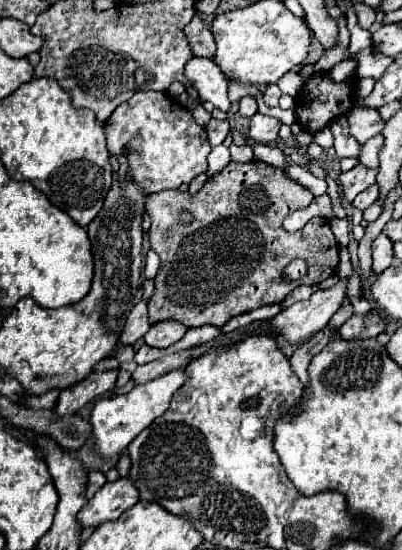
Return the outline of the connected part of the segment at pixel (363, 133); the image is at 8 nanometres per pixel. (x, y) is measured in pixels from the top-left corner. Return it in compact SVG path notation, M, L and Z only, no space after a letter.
M351 110L347 120L351 126L351 136L359 144L365 144L371 136L379 134L383 130L383 124L385 124L377 110Z

